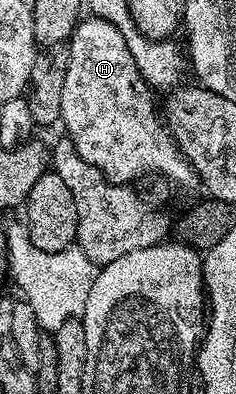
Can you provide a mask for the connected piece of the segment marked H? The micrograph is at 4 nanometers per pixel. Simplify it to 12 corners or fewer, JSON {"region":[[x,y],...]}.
{"region":[[109,21],[65,50],[66,138],[113,183],[196,186]]}

